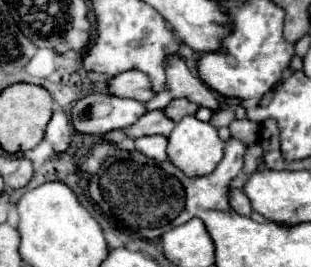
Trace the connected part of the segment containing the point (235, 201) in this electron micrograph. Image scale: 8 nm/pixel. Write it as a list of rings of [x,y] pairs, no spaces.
[[[231,190],[231,192],[229,192],[229,206],[231,206],[237,214],[243,214],[243,216],[249,216],[249,214],[251,214],[249,198],[247,198],[241,190]]]

